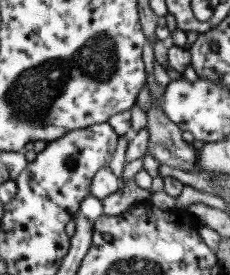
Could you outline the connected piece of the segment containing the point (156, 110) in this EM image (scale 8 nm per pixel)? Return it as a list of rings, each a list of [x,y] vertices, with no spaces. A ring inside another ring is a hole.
[[[154,103],[147,113],[148,153],[160,164],[192,170],[198,150],[182,139],[183,131],[172,122],[160,104]]]

